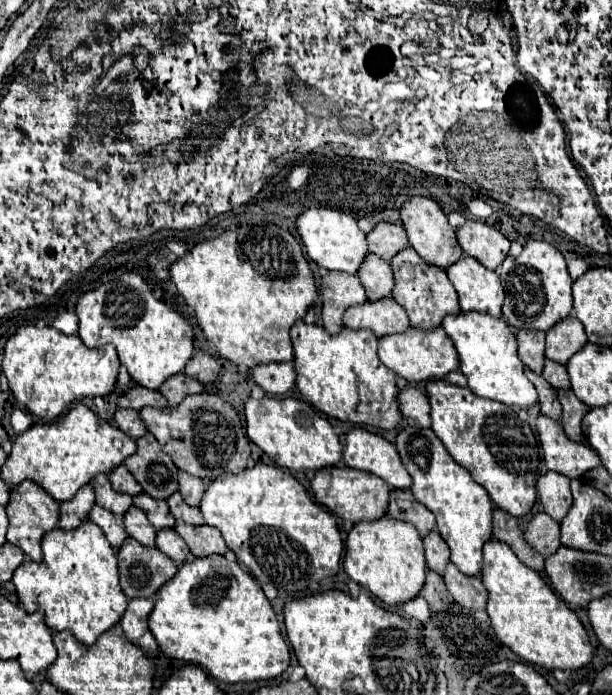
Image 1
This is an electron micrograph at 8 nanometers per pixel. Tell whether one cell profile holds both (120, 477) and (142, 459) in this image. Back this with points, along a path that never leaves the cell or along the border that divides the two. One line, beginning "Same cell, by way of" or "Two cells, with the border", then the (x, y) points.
Two cells, with the border (124, 464), (129, 469), (129, 472), (131, 472), (131, 474), (135, 477), (135, 480), (139, 482), (139, 484), (143, 487), (144, 493)

